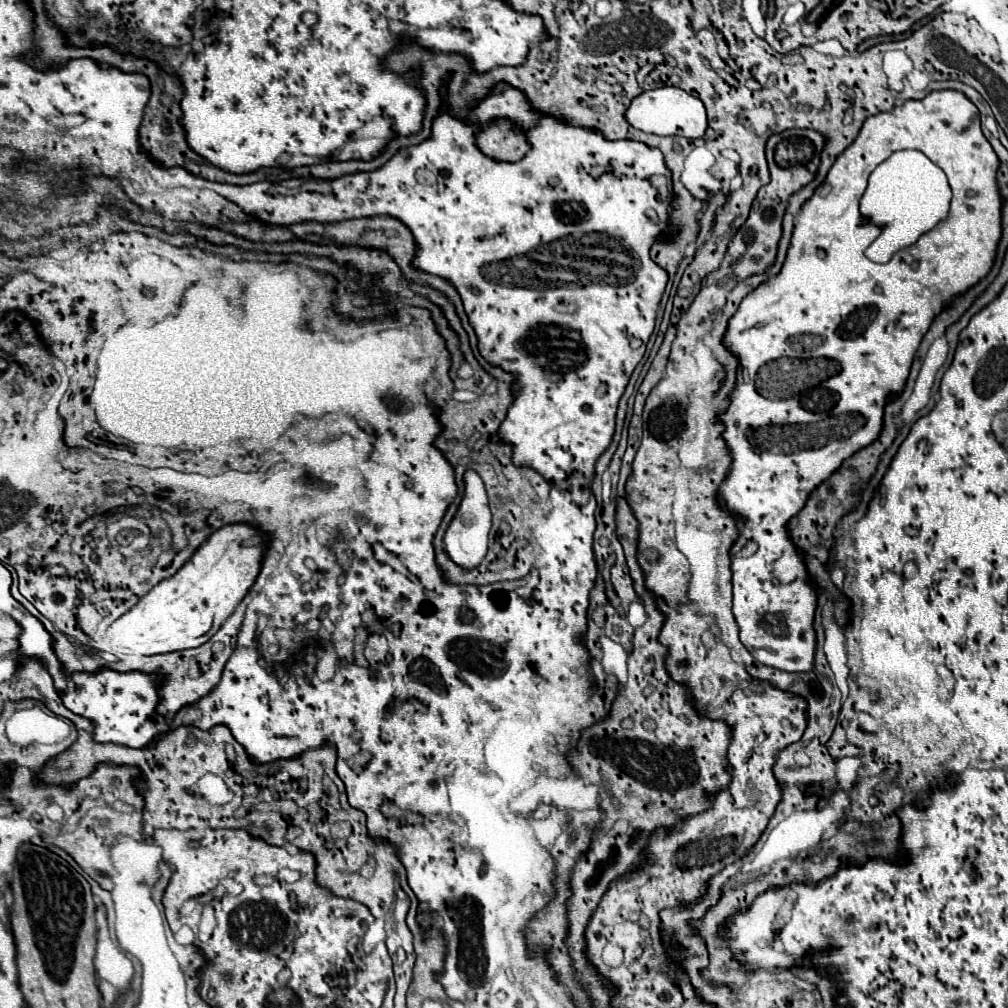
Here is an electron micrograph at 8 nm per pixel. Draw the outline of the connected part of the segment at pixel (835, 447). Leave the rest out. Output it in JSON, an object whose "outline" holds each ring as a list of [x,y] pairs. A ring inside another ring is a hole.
{"outline":[[[932,91],[924,99],[910,99],[892,111],[868,117],[852,147],[836,159],[826,181],[816,189],[816,195],[804,203],[804,211],[796,217],[792,243],[780,275],[770,277],[746,295],[728,323],[724,343],[740,357],[740,369],[732,403],[724,413],[724,439],[734,463],[718,489],[718,497],[726,509],[744,519],[740,539],[732,549],[734,617],[740,627],[740,641],[752,651],[754,659],[764,665],[790,673],[814,669],[816,631],[812,623],[818,605],[818,587],[812,583],[806,569],[804,553],[798,551],[788,535],[788,519],[804,509],[810,493],[836,473],[842,461],[880,437],[884,407],[890,395],[900,395],[904,391],[918,345],[934,317],[990,273],[1002,239],[1004,199],[996,183],[998,167],[1000,159],[980,129],[978,109],[960,91]],[[900,149],[918,149],[930,161],[938,163],[938,167],[950,175],[954,197],[950,215],[940,221],[934,231],[922,235],[910,249],[898,251],[890,263],[878,265],[864,255],[866,247],[872,243],[872,223],[862,219],[860,197],[868,187],[870,173]],[[778,357],[792,359],[780,359],[780,379],[784,379],[784,391],[780,391],[782,401],[768,401],[768,361]],[[828,357],[840,361],[840,375],[834,375],[816,391],[788,397],[792,387],[800,387],[800,379],[820,379],[820,375],[824,375],[824,371],[820,371],[820,367],[824,367],[820,359]],[[822,419],[824,427],[784,427],[810,425]],[[750,539],[758,545],[756,555],[748,559],[738,557],[736,553],[744,549]]]}

